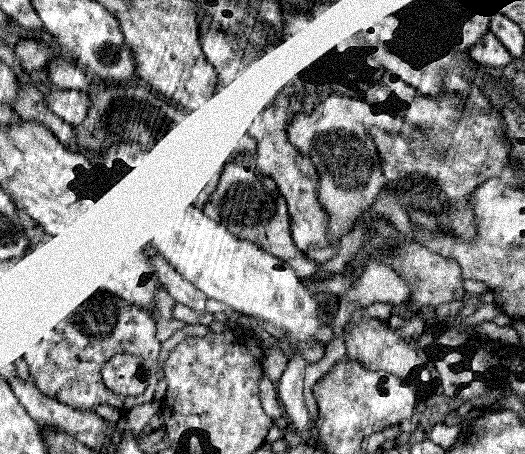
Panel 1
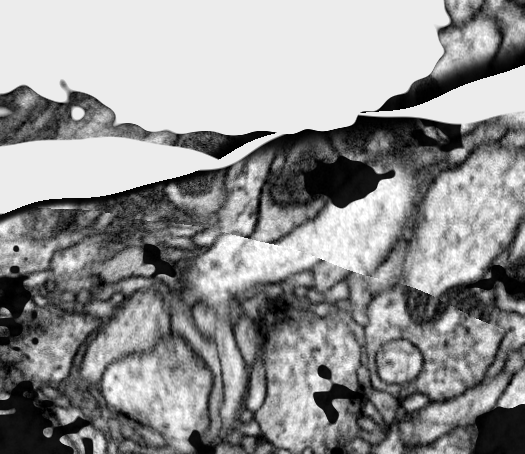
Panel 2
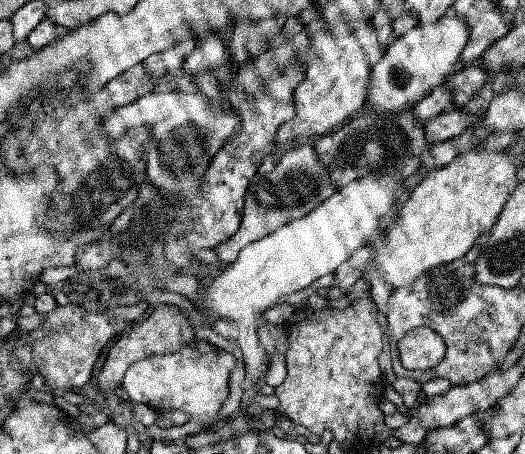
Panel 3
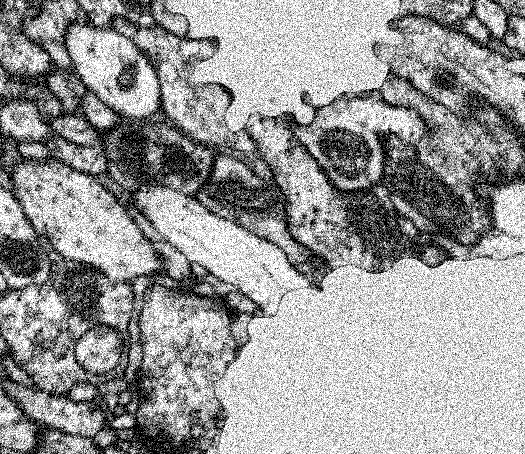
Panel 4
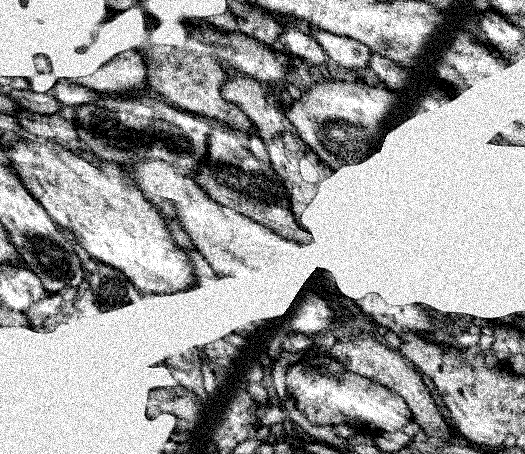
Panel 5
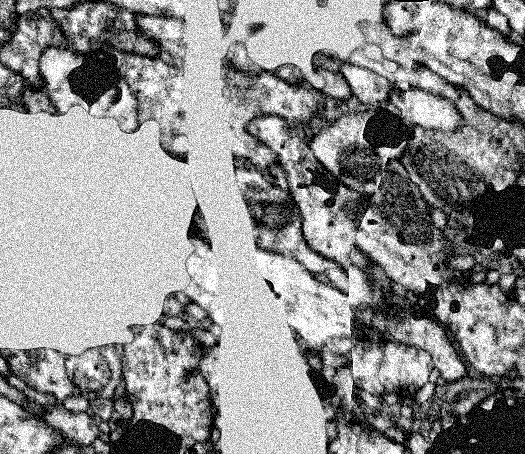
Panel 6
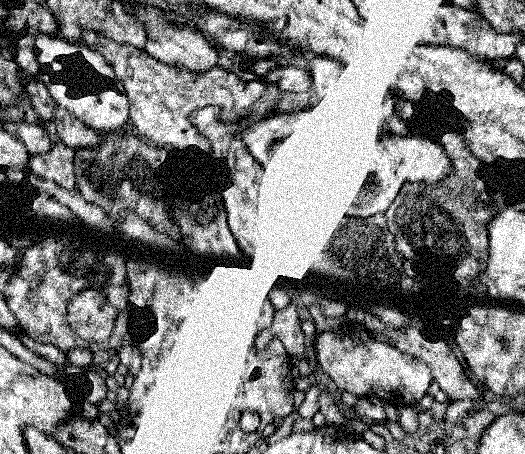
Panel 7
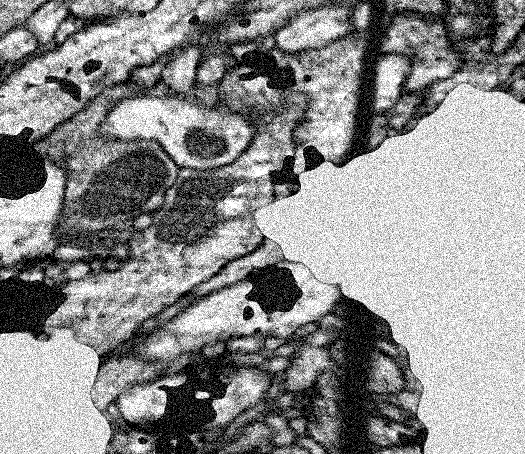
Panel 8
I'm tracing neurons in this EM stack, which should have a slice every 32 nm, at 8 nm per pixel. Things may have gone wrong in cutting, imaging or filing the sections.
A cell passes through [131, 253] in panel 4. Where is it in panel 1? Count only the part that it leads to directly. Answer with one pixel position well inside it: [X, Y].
[55, 187]

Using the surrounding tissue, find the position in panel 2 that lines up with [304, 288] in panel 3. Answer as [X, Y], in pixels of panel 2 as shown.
[280, 282]

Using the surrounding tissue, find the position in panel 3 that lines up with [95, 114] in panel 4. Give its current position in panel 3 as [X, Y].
[432, 109]

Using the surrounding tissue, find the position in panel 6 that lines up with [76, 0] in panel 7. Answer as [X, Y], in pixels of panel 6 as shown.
[87, 17]

